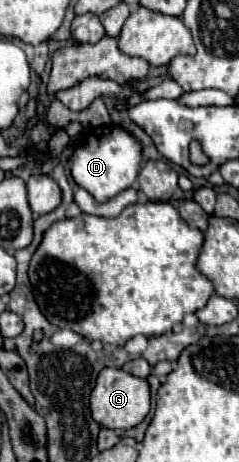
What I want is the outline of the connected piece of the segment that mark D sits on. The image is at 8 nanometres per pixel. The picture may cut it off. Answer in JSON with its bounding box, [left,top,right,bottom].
[70,125,142,203]

